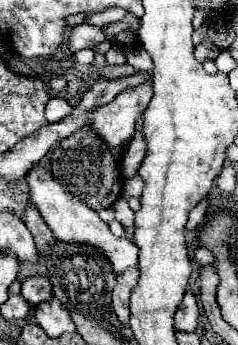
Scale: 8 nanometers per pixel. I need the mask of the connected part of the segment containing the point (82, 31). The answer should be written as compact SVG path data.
M80 24L80 26L74 26L70 30L68 50L78 52L82 48L94 48L100 42L104 42L104 34L100 28L92 26L92 24Z

